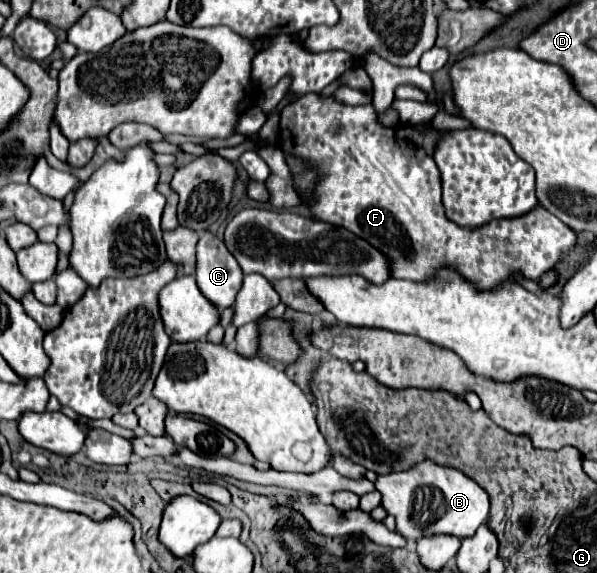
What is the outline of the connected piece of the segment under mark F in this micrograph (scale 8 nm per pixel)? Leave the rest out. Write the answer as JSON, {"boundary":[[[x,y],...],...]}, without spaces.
{"boundary":[[[309,93],[305,95],[303,99],[295,101],[293,105],[287,105],[280,115],[280,135],[279,135],[279,147],[283,149],[284,155],[299,155],[299,157],[305,157],[307,161],[313,161],[313,165],[317,165],[323,173],[317,189],[315,189],[315,195],[317,195],[317,205],[309,207],[311,213],[315,217],[319,217],[321,221],[327,221],[331,225],[339,225],[339,227],[345,227],[349,229],[351,233],[355,233],[357,237],[369,241],[375,249],[381,249],[381,253],[385,253],[385,257],[389,257],[389,261],[393,261],[393,279],[409,279],[409,281],[417,281],[417,283],[425,283],[429,279],[433,279],[437,275],[439,269],[443,267],[449,267],[457,273],[461,273],[461,277],[465,277],[465,281],[469,279],[477,289],[481,291],[491,291],[495,287],[499,287],[501,283],[505,281],[513,281],[513,275],[519,273],[523,275],[525,279],[531,279],[531,281],[537,281],[547,269],[551,269],[559,259],[561,255],[565,255],[573,245],[575,245],[575,233],[563,225],[561,221],[557,221],[555,215],[549,215],[549,211],[545,211],[541,205],[537,205],[533,209],[533,213],[529,211],[527,215],[519,217],[519,219],[501,219],[501,221],[491,221],[489,225],[483,225],[475,231],[469,231],[469,229],[463,229],[459,227],[457,223],[449,221],[445,217],[445,209],[443,209],[443,203],[441,203],[441,179],[439,179],[439,169],[433,161],[433,147],[437,143],[437,137],[441,137],[439,131],[431,129],[429,127],[429,133],[417,133],[411,125],[401,125],[401,127],[385,127],[379,123],[377,115],[375,115],[375,109],[373,105],[345,105],[341,101],[337,101],[333,95],[325,97],[321,93]]]}

